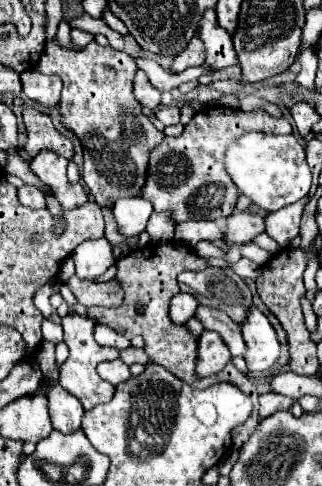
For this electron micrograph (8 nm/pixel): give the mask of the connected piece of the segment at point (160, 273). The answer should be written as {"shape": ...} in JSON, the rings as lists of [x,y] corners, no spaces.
{"shape":[[[149,244],[147,248],[141,250],[133,250],[129,256],[125,256],[123,260],[117,262],[117,280],[121,282],[123,290],[125,290],[125,300],[119,308],[87,308],[87,316],[97,322],[97,324],[105,324],[109,328],[113,328],[115,332],[133,338],[133,336],[143,336],[145,338],[145,352],[153,358],[155,364],[165,366],[169,372],[173,372],[179,380],[193,384],[197,388],[209,388],[213,384],[219,382],[229,382],[233,386],[237,386],[243,394],[250,397],[253,410],[246,422],[233,429],[232,443],[234,448],[239,449],[243,442],[246,442],[251,434],[255,432],[260,420],[259,412],[259,394],[257,388],[253,384],[251,378],[247,378],[245,374],[241,374],[231,362],[225,366],[223,372],[209,376],[209,378],[199,378],[195,380],[195,348],[197,348],[197,340],[187,332],[185,326],[175,326],[169,318],[169,302],[171,298],[179,292],[177,286],[177,276],[185,270],[205,270],[207,264],[201,256],[197,256],[191,248],[187,248],[185,244]]]}

